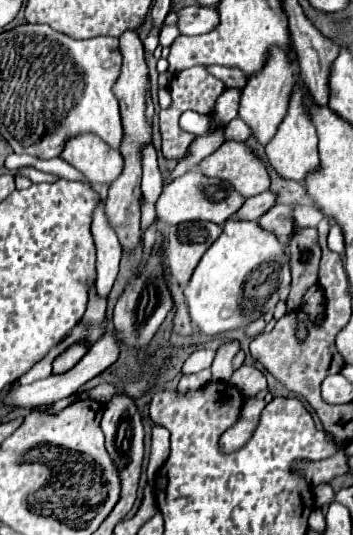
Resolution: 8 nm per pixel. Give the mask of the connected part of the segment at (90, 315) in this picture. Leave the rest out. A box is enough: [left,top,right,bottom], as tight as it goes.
[82,284,106,324]

